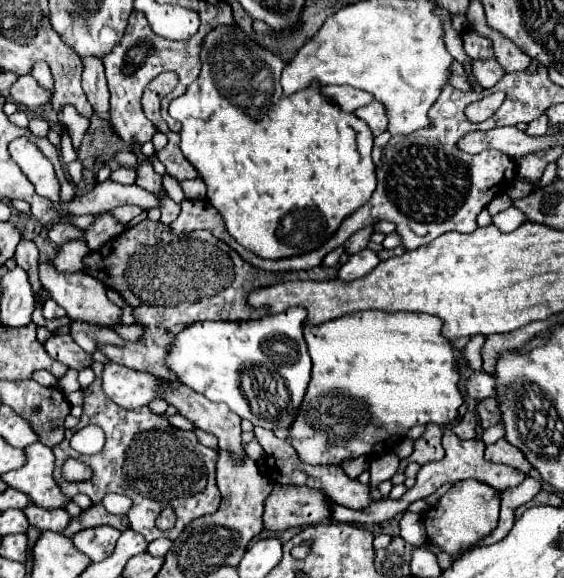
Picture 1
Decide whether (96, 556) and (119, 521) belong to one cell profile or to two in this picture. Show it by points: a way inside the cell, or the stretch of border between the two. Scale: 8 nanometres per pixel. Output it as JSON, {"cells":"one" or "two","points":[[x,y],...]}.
{"cells":"two","points":[[72,537],[77,532],[80,532],[85,528],[102,525],[111,525],[117,527],[121,531]]}

